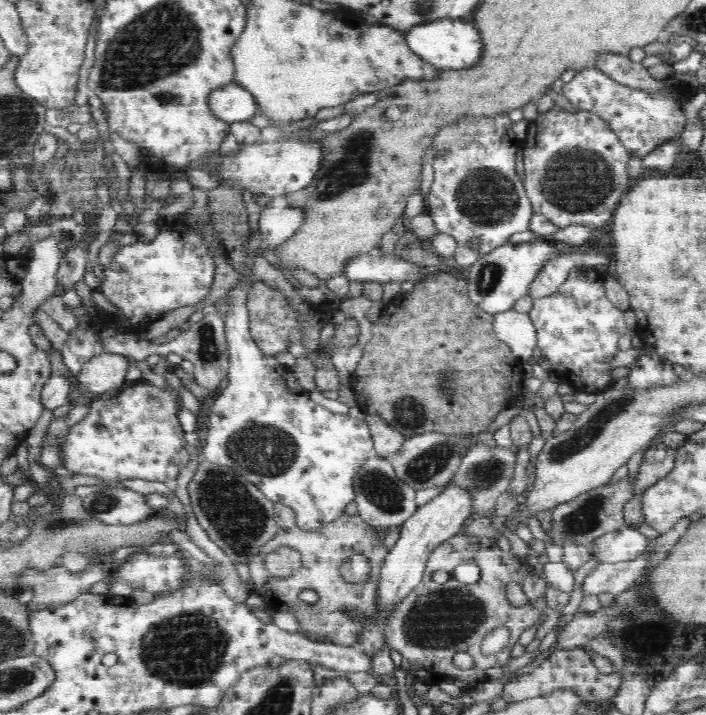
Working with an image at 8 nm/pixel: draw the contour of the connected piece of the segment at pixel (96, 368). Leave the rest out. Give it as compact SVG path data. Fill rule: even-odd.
M103 353L93 356L90 360L86 361L81 374L74 380L79 388L101 394L121 387L126 381L126 375L130 367L130 361L128 361L127 356Z

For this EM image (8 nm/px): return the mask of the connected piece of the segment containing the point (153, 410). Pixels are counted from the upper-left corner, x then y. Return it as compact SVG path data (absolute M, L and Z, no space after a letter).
M144 382L122 390L110 400L94 399L88 416L71 426L68 438L64 438L62 464L72 474L94 476L106 482L140 478L173 484L182 468L177 454L187 444L176 416L176 401L181 401L179 394L170 385L160 389Z

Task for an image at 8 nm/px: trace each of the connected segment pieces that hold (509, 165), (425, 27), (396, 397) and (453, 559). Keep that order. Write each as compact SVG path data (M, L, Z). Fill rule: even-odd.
M497 115L492 118L480 116L470 117L468 120L458 118L455 122L450 122L448 128L440 130L440 134L436 134L434 149L442 150L442 152L449 151L432 162L434 184L427 196L424 210L432 217L438 232L456 239L458 245L453 257L462 268L470 268L491 250L508 243L507 240L512 234L529 229L529 220L534 214L533 206L516 172L516 154L523 142L516 138L511 128L512 121L508 115ZM474 238L480 244L478 248L471 248L467 245Z
M438 19L424 22L409 28L405 33L405 41L414 54L429 62L432 66L446 70L470 68L479 61L483 42L479 30L470 22L454 19Z
M436 271L433 275L422 279L418 282L412 290L406 294L398 294L394 300L386 304L383 307L383 311L380 314L378 320L372 326L372 339L364 346L362 357L358 362L356 371L350 376L350 384L356 393L358 399L357 404L366 415L380 416L383 418L394 430L397 430L400 434L403 434L404 439L410 439L419 434L426 434L426 432L441 432L450 436L459 436L459 434L471 434L476 435L480 432L488 430L488 426L492 424L494 418L500 410L504 408L510 408L519 401L524 392L524 380L525 374L522 372L514 372L516 368L514 365L520 360L516 359L512 353L512 350L504 343L500 342L496 334L494 333L493 322L494 316L483 312L480 307L472 302L469 297L468 283L465 279L456 278L450 273ZM416 400L422 400L424 404L424 410L420 412L418 408L414 410L416 406Z
M464 533L446 539L432 550L420 584L387 617L384 626L386 647L400 652L409 662L410 673L428 685L450 682L464 690L476 687L485 680L484 670L502 667L508 662L510 651L524 630L532 628L534 624L540 626L546 620L545 609L538 610L534 602L546 595L549 583L536 575L531 560L523 560L511 552L501 550L496 541L494 537L472 537ZM470 562L478 565L481 577L476 584L461 584L453 575L454 568ZM436 570L448 572L448 582L436 584L432 577ZM508 582L516 582L522 587L528 598L524 606L516 607L508 602ZM500 626L510 631L506 646L494 654L485 655L480 649L482 640ZM458 652L470 654L475 667L456 667L454 656Z

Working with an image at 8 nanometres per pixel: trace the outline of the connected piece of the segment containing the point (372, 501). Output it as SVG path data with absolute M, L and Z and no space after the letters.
M378 455L368 458L358 470L354 478L354 498L360 518L379 530L380 534L387 534L382 532L384 528L398 530L398 526L402 527L419 508L415 490L396 476L389 458L380 458Z

